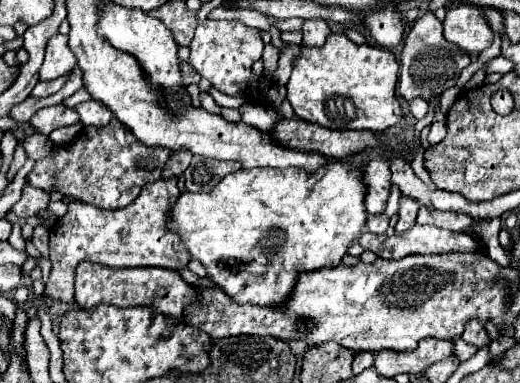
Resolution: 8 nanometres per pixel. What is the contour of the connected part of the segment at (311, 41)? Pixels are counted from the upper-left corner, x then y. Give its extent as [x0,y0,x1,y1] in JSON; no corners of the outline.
[302,19,330,47]

